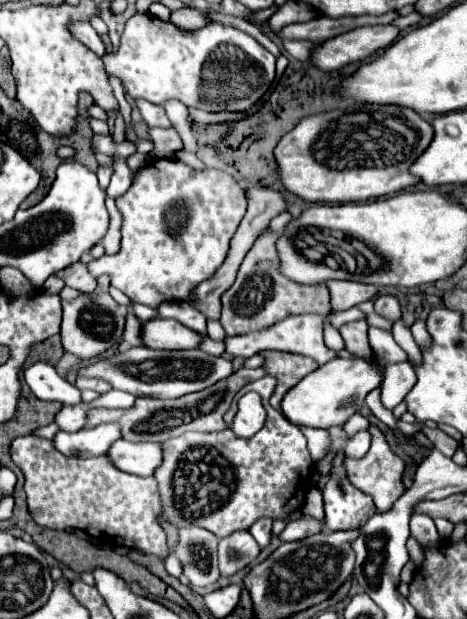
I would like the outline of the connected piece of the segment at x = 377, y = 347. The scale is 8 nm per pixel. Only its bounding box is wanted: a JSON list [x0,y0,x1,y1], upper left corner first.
[369,326,407,364]

